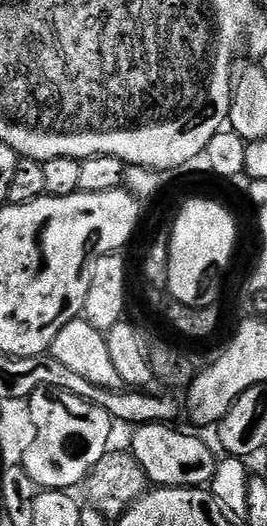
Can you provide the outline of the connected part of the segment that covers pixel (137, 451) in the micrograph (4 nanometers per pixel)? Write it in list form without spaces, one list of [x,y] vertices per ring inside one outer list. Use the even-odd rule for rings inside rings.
[[[139,424],[128,445],[136,462],[143,468],[147,481],[159,488],[201,488],[209,485],[218,460],[198,436],[177,432],[170,424]]]

